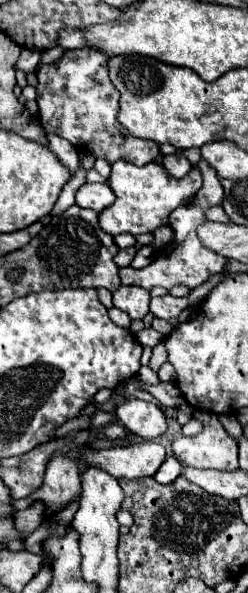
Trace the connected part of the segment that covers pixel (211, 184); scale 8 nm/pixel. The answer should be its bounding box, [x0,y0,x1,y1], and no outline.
[120,159,228,289]

